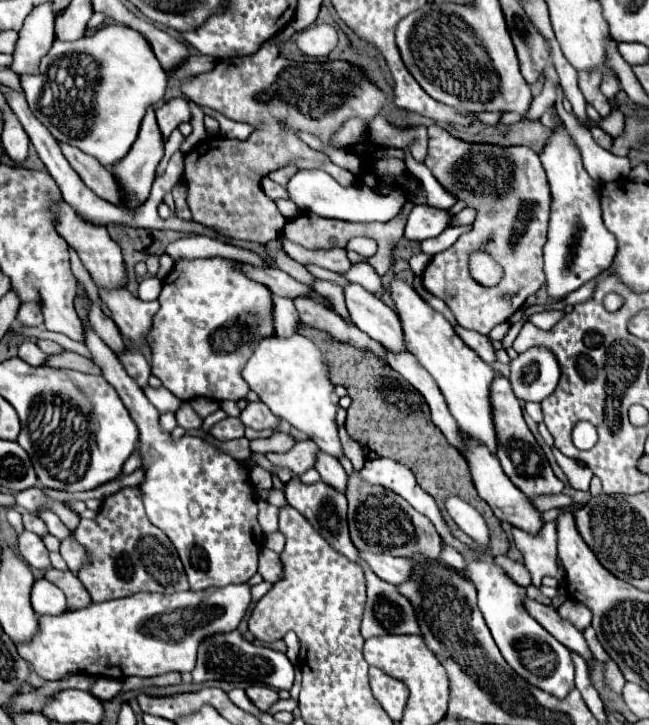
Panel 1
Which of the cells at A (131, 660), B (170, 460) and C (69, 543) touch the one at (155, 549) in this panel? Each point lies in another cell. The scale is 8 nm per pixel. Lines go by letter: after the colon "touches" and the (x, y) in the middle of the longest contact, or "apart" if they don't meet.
A: touches (139, 592)
B: touches (166, 534)
C: touches (84, 548)

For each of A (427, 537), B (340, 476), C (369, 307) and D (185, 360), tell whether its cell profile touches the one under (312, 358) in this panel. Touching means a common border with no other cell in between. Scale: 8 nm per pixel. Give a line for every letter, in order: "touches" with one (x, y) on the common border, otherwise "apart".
A: touches (340, 442)
B: touches (329, 454)
C: apart
D: touches (249, 358)

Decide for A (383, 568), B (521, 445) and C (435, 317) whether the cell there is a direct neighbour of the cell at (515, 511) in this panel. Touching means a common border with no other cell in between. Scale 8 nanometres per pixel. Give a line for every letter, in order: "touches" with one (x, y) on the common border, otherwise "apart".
A: apart
B: touches (510, 479)
C: touches (481, 444)

